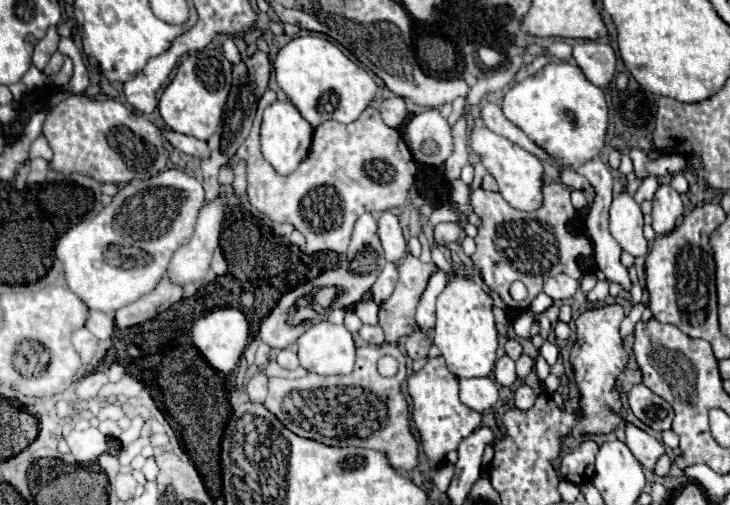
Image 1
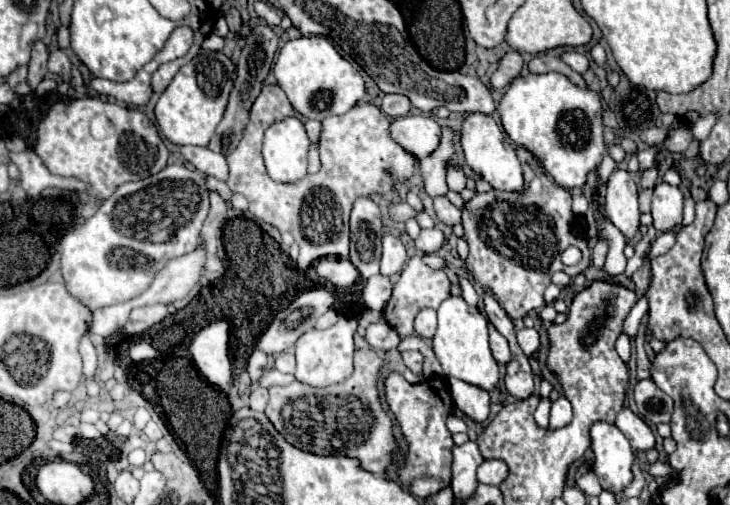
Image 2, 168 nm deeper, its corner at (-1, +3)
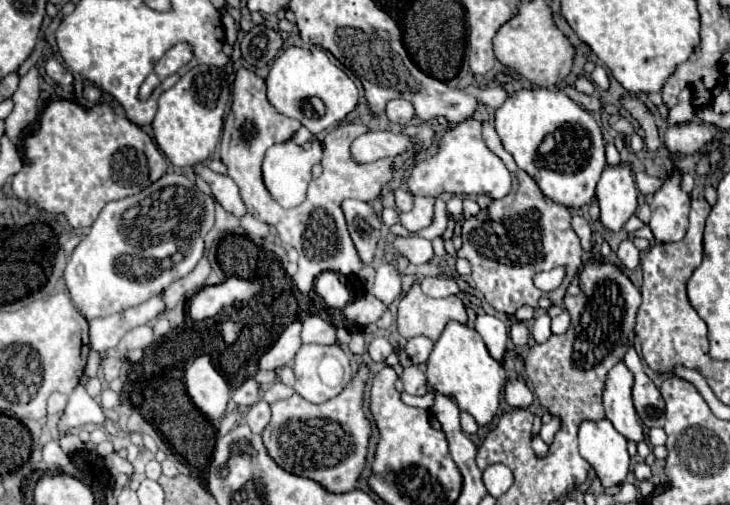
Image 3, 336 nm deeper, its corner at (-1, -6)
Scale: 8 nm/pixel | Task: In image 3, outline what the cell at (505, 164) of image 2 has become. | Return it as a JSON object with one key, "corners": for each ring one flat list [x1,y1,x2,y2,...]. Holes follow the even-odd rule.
{"corners":[[465,119,451,127,445,137,441,139,441,147,435,157,415,165,409,189,413,195,431,195,437,197,439,193,465,193,465,195,479,195,485,193,491,199,503,199,511,191,511,175,505,163,489,147,485,147,481,135,481,123,475,119]]}

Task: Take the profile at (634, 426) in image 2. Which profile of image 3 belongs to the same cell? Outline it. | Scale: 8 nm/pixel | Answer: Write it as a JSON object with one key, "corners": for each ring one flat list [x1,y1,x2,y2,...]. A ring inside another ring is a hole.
{"corners":[[621,361,607,375,603,405,605,405,605,415,613,423,613,427,627,441,639,443,645,439,645,435,631,401,631,387,633,387,633,373]]}

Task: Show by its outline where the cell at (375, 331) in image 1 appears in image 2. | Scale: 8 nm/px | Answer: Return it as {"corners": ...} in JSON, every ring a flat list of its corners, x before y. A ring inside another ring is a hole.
{"corners":[[369,324,365,340,375,350,391,350,391,348,397,348,399,344,397,332,387,324]]}

